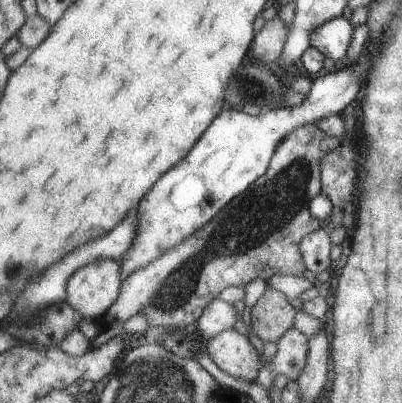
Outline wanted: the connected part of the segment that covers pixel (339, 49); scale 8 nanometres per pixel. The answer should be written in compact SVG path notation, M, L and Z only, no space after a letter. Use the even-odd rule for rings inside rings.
M339 16L313 30L310 35L311 45L336 62L348 54L353 32L353 24Z

